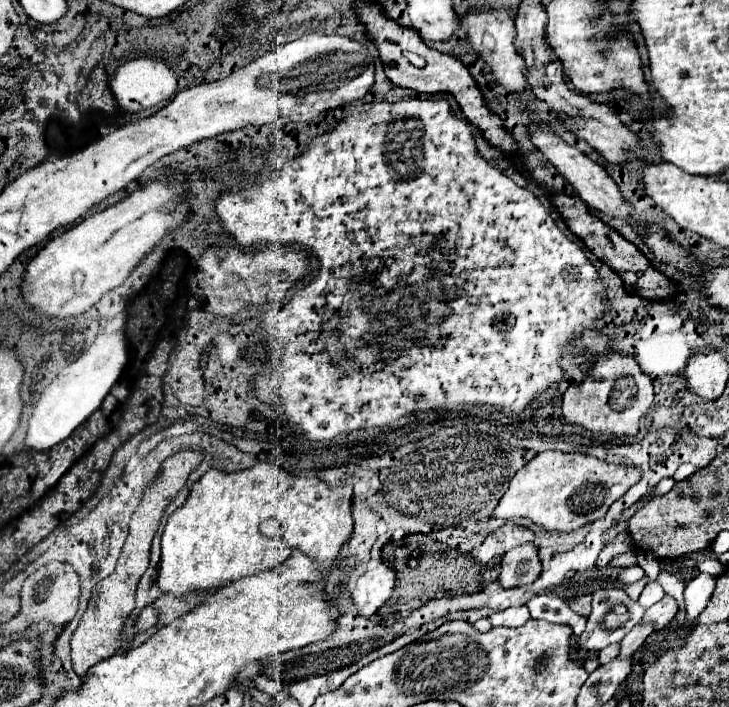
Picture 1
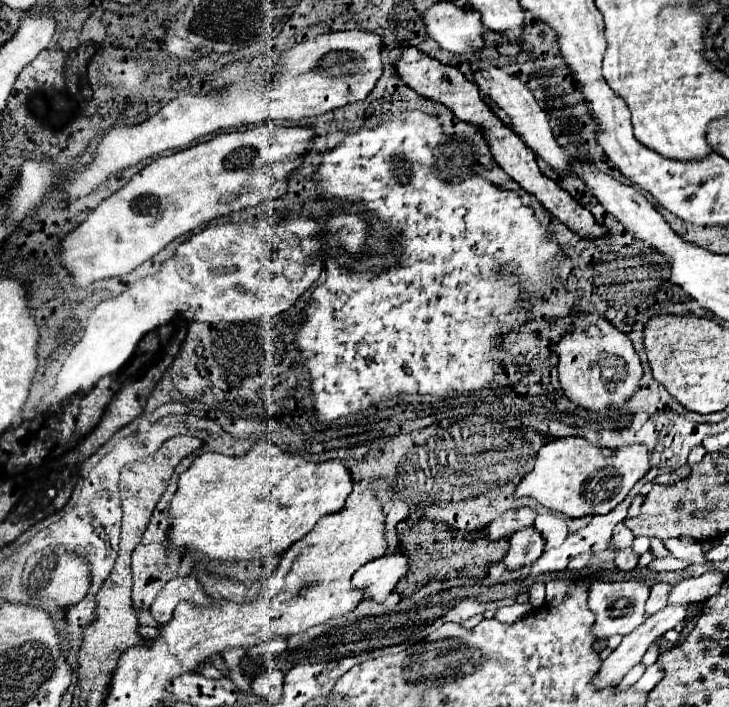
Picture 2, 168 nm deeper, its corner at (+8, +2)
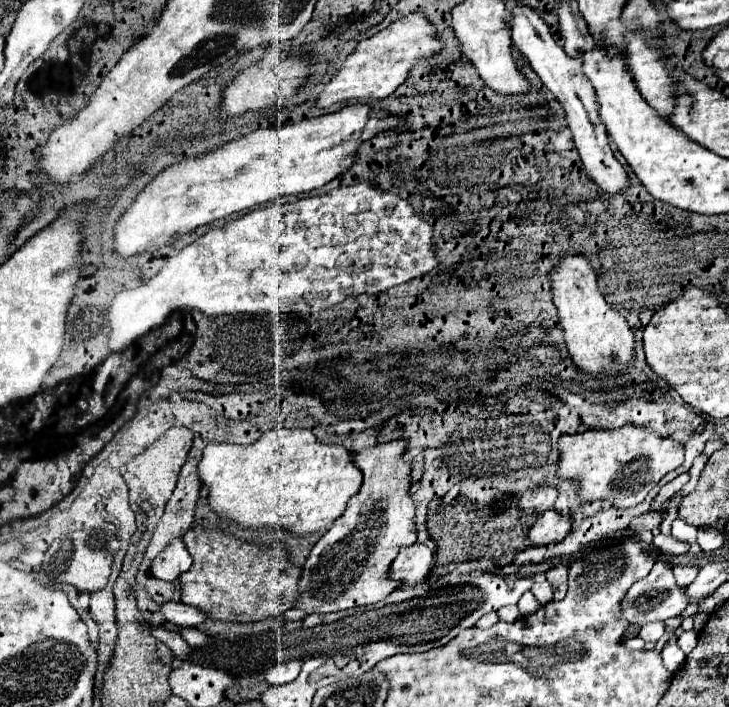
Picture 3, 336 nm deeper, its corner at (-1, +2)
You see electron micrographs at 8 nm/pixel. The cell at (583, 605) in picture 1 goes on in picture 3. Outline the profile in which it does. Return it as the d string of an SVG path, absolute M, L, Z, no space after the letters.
M557 563L545 573L545 577L551 581L551 587L555 591L555 599L565 597L565 591L567 591L567 569L569 569L567 563Z

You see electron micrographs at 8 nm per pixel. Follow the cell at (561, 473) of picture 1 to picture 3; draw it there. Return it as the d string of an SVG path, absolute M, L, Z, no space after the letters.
M623 425L621 429L587 429L575 435L565 435L559 439L559 471L561 479L573 479L579 483L579 499L593 501L603 499L619 509L639 505L647 493L665 477L669 471L677 469L685 461L685 445L673 439L661 437L653 429Z

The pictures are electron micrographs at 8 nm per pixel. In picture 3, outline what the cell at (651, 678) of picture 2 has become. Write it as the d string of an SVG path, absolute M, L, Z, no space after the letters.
M681 627L677 628L675 633L673 633L673 637L665 643L665 647L663 647L663 651L661 651L663 663L665 663L665 667L667 667L671 673L675 673L675 671L683 665L683 661L685 661L685 655L683 655L683 651L681 651L679 645L677 645L677 639L679 639L681 633L683 633L683 629Z

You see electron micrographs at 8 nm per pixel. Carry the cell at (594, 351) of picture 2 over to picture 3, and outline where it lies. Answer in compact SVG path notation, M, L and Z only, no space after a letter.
M563 251L559 263L549 273L549 283L553 303L559 311L559 321L565 329L569 355L573 357L575 365L589 375L597 375L603 371L625 371L625 363L635 357L633 331L629 329L625 317L611 309L603 299L597 287L595 269L591 267L589 259L577 251Z

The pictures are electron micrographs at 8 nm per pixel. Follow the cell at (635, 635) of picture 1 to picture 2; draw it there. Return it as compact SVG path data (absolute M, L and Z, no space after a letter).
M654 583L654 585L652 585L650 597L648 597L648 601L646 601L646 617L652 617L660 607L666 605L670 587L672 587L672 585L668 585L668 583Z

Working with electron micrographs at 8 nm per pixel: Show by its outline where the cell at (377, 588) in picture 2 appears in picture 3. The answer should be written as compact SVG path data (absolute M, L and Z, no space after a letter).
M423 543L403 547L391 565L389 577L401 581L401 587L421 583L433 567L433 553Z

